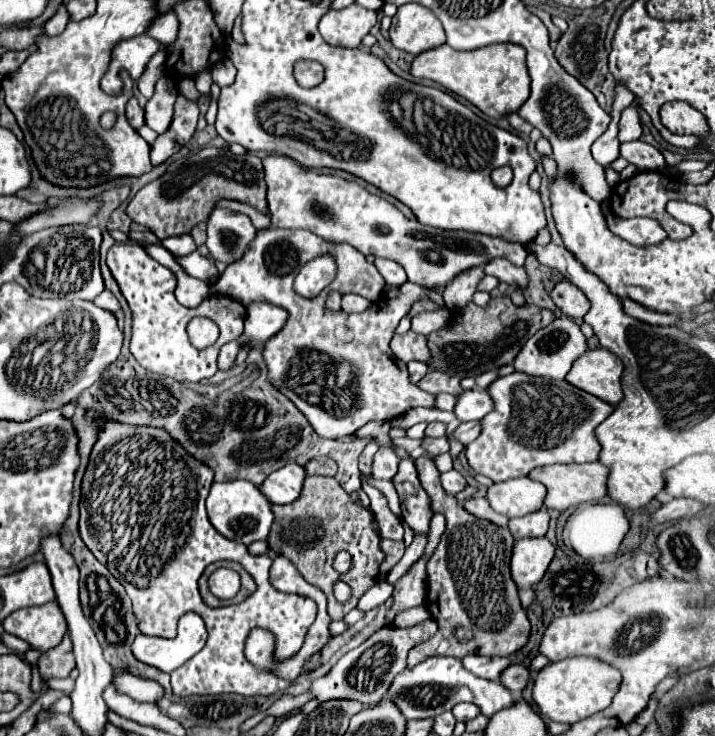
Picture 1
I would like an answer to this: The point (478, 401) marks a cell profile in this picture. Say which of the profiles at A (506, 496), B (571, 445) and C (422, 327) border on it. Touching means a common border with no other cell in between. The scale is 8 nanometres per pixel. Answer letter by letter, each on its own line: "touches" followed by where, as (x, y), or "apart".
A: apart
B: touches (493, 403)
C: apart

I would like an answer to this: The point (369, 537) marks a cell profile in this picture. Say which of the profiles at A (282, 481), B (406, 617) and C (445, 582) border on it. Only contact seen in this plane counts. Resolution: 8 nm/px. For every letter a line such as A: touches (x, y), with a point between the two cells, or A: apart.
A: touches (296, 498)
B: apart
C: apart

